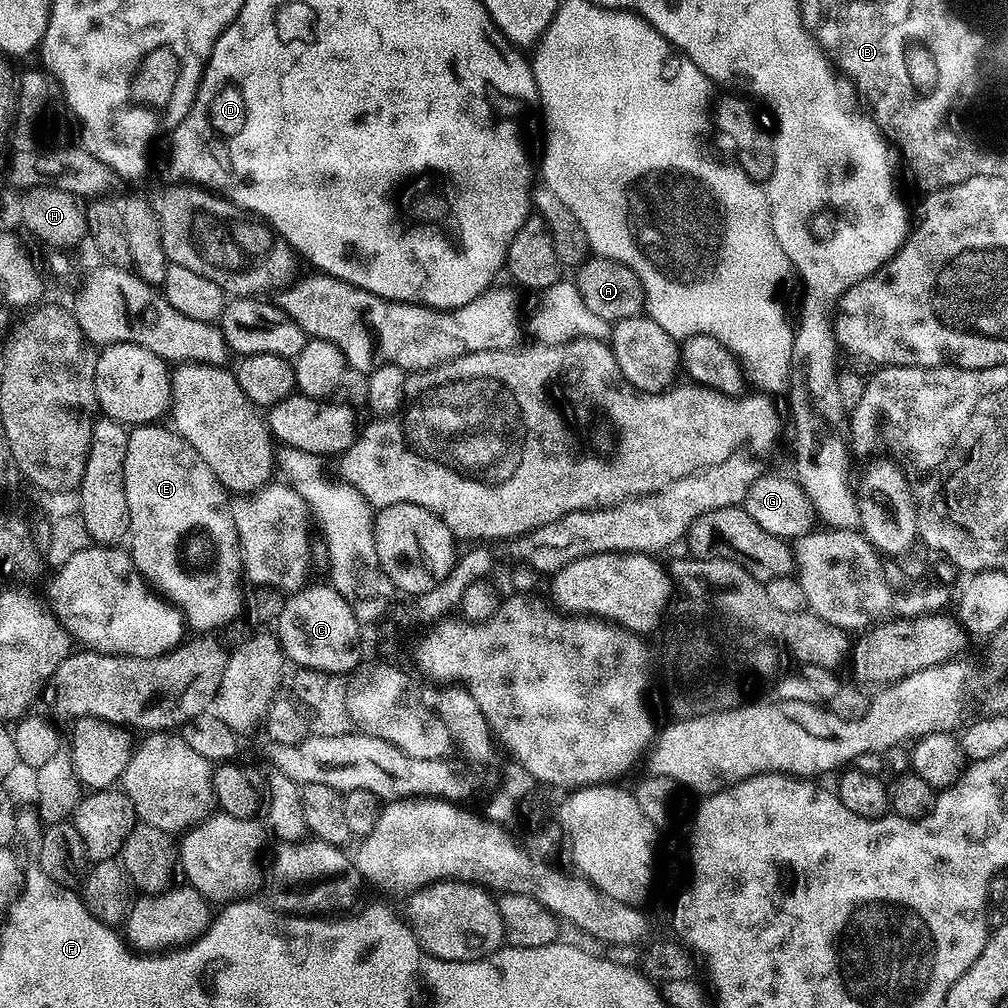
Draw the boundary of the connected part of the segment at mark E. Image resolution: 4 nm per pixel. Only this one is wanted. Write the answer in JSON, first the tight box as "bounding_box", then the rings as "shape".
{"bounding_box":[124,422,245,634],"shape":[[[156,422],[141,424],[128,434],[124,463],[128,507],[126,548],[141,577],[180,610],[187,627],[197,628],[200,634],[212,634],[215,628],[224,628],[231,620],[241,618],[245,611],[244,563],[240,560],[238,534],[229,511],[230,496],[218,478],[214,478],[210,466],[198,458],[194,446],[187,444],[171,427],[160,426]]]}

